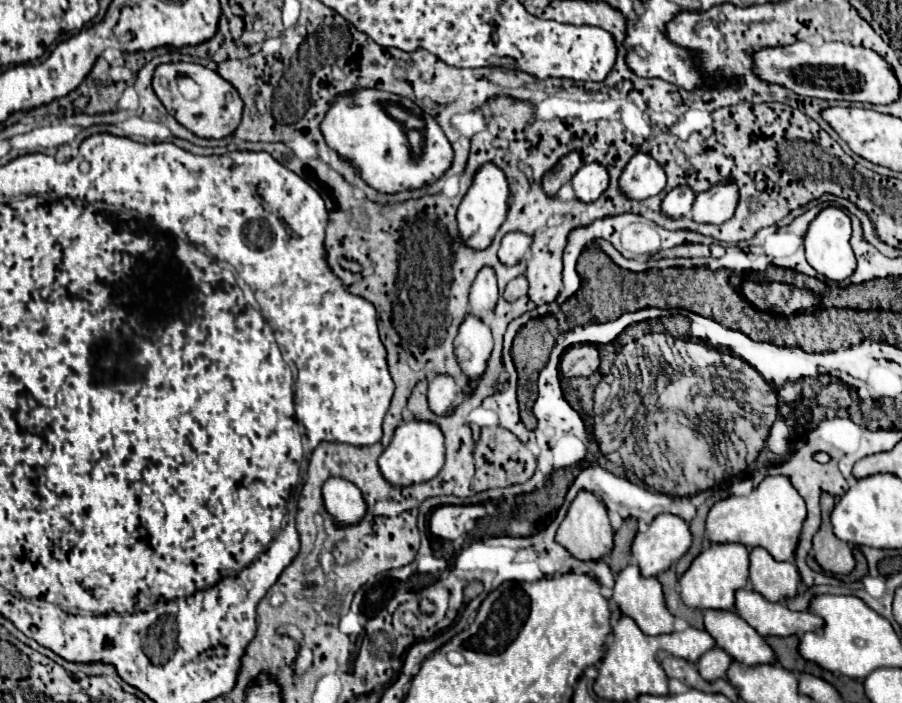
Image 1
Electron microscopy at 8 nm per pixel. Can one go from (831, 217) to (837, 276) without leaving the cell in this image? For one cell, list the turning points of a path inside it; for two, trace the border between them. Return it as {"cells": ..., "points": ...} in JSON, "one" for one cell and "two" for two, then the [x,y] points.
{"cells":"one","points":[[834,247]]}

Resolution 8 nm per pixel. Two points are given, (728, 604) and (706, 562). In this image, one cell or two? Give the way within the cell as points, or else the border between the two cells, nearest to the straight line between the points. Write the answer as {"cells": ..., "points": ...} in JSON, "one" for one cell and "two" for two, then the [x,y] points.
{"cells":"one","points":[[727,599]]}

